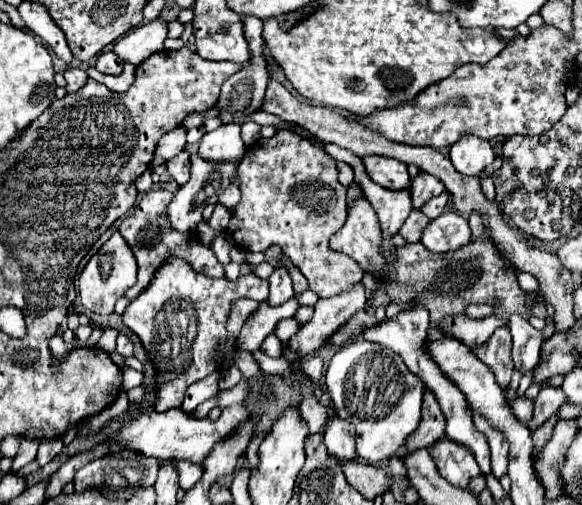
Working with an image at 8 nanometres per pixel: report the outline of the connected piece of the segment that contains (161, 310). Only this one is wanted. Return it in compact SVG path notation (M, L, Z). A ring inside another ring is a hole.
M172 259L168 267L156 271L152 287L140 293L124 311L124 325L136 333L156 369L156 395L154 411L180 409L184 391L204 379L206 375L222 369L226 363L226 321L234 301L250 297L262 303L268 297L268 281L256 275L240 277L238 281L212 279L192 271L188 263Z

